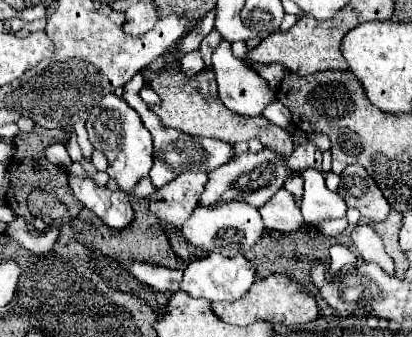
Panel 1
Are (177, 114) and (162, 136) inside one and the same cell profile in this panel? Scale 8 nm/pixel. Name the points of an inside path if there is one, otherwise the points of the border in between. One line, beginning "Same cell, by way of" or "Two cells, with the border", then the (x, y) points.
Two cells, with the border (152, 106), (152, 110), (161, 118), (163, 125), (167, 127), (187, 133), (187, 135), (218, 139), (233, 146)

